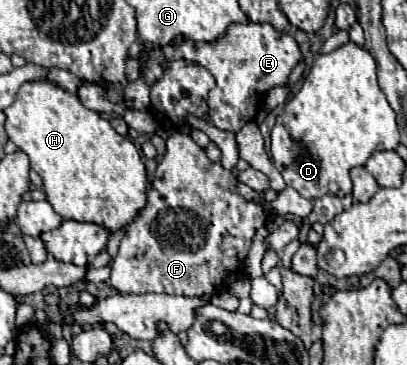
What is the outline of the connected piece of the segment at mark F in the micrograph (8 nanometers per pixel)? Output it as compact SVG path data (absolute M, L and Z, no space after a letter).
M176 131L166 145L168 151L158 163L148 203L126 229L106 283L118 293L212 297L242 279L244 259L256 227L266 223L266 213L238 195L232 171L210 161L190 135Z

